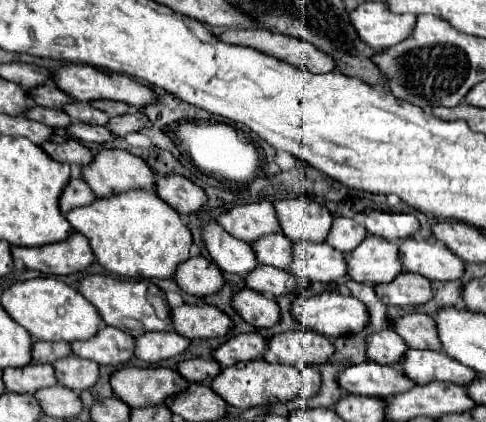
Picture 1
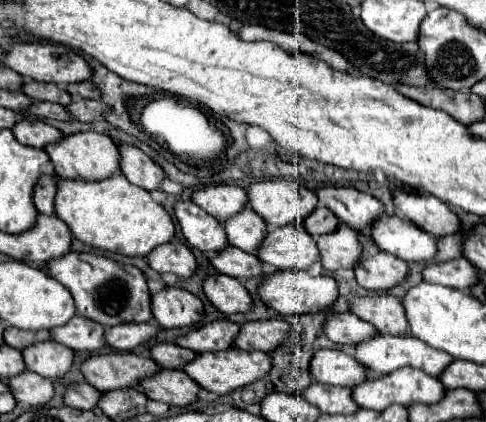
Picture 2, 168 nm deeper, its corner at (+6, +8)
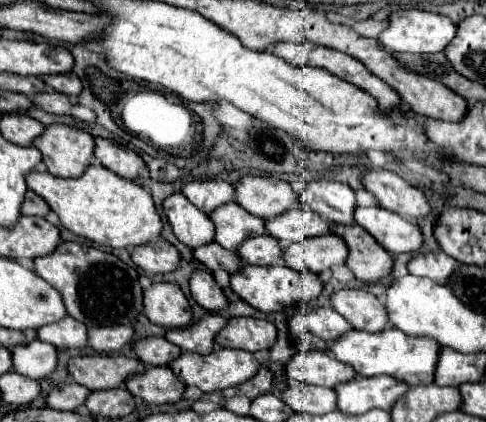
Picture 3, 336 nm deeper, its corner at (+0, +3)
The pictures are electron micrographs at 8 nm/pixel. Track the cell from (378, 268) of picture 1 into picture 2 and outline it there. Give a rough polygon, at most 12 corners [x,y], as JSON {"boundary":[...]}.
{"boundary":[[345,228],[317,236],[325,272],[351,268],[361,256],[357,236]]}

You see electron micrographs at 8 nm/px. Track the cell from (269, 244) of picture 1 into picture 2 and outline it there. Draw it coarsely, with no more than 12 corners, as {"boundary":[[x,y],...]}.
{"boundary":[[249,206],[227,218],[227,242],[255,252],[267,234],[265,220]]}

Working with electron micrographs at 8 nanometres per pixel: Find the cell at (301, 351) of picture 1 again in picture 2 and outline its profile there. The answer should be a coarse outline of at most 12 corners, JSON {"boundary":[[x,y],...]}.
{"boundary":[[285,320],[241,324],[233,344],[271,352],[289,338]]}

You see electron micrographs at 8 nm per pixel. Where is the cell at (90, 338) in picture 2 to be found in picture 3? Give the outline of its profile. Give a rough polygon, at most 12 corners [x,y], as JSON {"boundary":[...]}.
{"boundary":[[73,317],[41,327],[39,341],[87,347],[87,327]]}

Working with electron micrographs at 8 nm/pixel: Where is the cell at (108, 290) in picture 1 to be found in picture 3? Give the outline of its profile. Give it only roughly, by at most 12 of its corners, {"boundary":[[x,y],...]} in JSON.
{"boundary":[[63,241],[35,273],[87,327],[131,325],[137,269]]}

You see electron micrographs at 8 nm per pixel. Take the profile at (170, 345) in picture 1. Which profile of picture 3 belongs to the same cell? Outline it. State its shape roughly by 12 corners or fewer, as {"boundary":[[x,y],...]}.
{"boundary":[[125,325],[89,329],[89,345],[99,353],[133,343]]}

